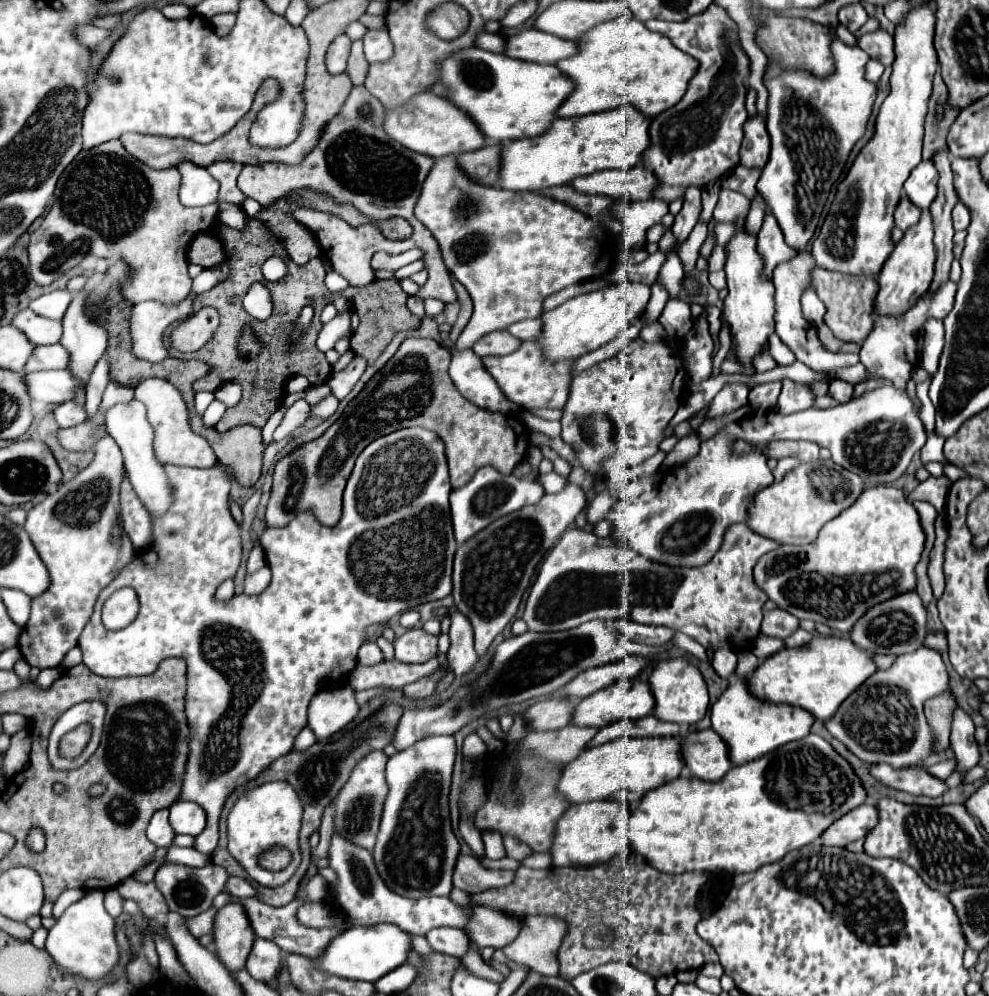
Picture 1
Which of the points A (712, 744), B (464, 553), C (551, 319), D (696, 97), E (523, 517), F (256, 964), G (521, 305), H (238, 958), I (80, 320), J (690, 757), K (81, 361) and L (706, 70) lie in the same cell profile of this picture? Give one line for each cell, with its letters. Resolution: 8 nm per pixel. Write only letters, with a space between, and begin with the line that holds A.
A J
B E
C
D L
F
G
H
I K

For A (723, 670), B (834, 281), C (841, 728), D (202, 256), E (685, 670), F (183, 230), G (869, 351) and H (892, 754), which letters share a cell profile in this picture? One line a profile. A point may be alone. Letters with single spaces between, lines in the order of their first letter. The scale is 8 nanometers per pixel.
A
B
C H
D
E
F
G

